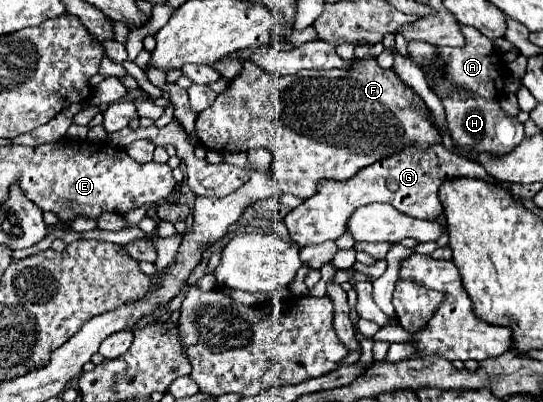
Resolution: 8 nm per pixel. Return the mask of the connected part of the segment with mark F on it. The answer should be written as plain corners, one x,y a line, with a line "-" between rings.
354,59
352,61
352,71
338,71
338,69
330,69
330,71
316,71
316,77
310,77
310,85
304,85
304,79
308,77
280,77
280,79
274,79
268,71
252,65
252,63
244,63
242,67
242,73
238,77
234,77
230,81
230,87
220,93
216,97
216,101
198,113
198,119
196,119
196,137
198,141
202,143
202,147
206,147
208,151
218,151
218,153
246,153
250,149
268,149
272,153
272,173
274,173
274,179
278,183
278,189
280,193
292,193
300,199
308,199
312,195
318,193
318,183
324,179
324,177
332,177
332,179
338,179
338,181
346,181
348,177
352,177
354,173
358,173
360,169
388,157
388,155
394,155
394,153
400,153
404,147
408,145
416,145
420,149
432,145
432,143
440,143
440,133
434,129
434,125
426,119
426,105
424,101
410,89
406,87
398,75
390,69
390,71
384,71
378,67
378,63
374,59
368,59
368,61
358,61

